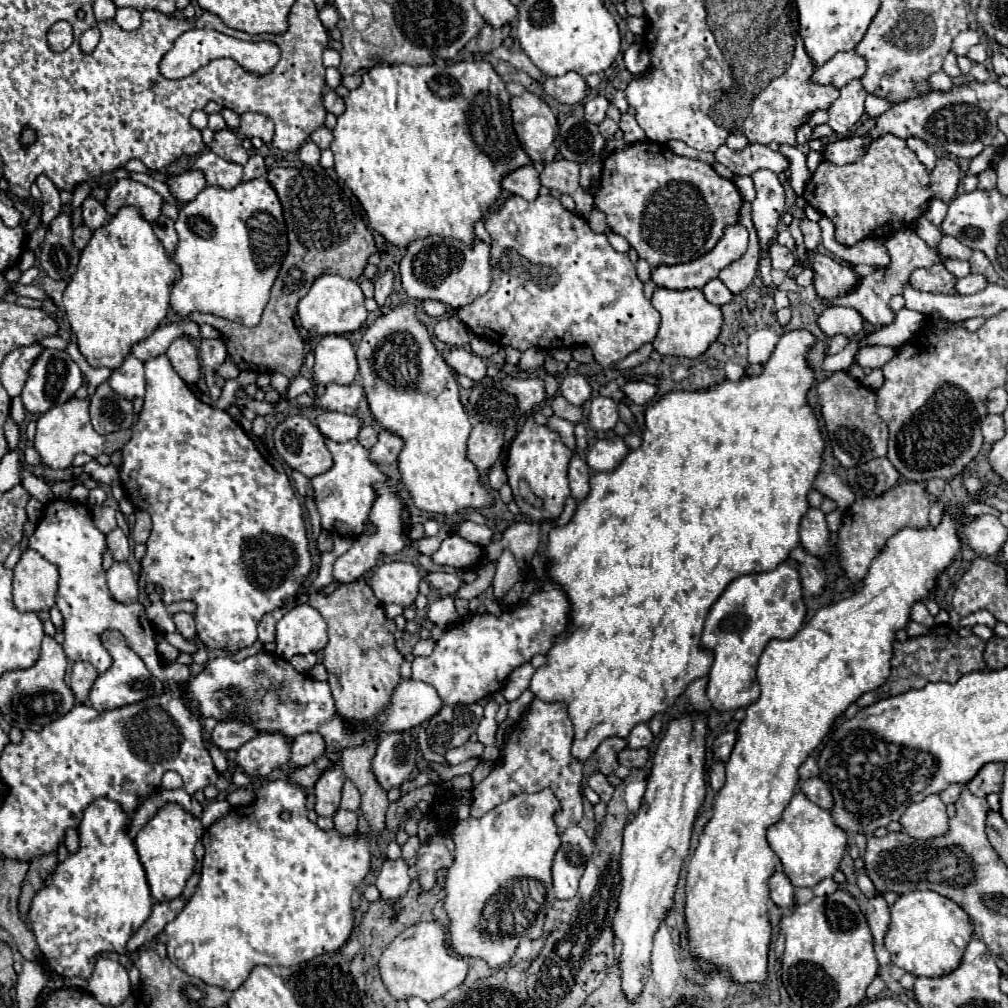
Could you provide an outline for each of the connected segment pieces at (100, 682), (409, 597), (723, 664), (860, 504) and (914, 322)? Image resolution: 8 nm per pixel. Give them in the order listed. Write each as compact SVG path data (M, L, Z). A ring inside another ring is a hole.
M107 631L101 636L103 643L118 643L116 646L108 646L108 652L112 656L112 666L100 674L88 694L88 702L94 710L104 712L104 710L112 710L112 708L120 708L126 704L134 704L144 700L146 696L156 696L162 692L162 684L158 678L154 678L148 668L144 666L142 658L138 658L138 654L134 654L134 650L130 646L126 646L126 638L123 638L119 633Z
M384 562L372 572L374 596L384 604L412 606L422 580L420 568L412 562Z
M782 562L770 572L744 574L736 578L710 608L702 632L702 646L714 652L706 690L712 706L724 712L752 704L760 694L756 664L766 644L774 638L792 638L802 628L804 618L806 606L800 574L788 562Z
M904 482L882 496L876 498L862 498L856 500L850 510L846 510L842 528L838 530L838 560L844 568L846 576L854 582L862 580L870 568L872 558L882 550L886 540L896 534L900 528L924 528L928 526L928 510L930 510L930 496L920 482Z
M903 308L896 313L894 322L888 326L882 326L880 330L866 334L862 338L862 346L874 346L874 344L882 344L882 346L892 346L898 348L900 344L908 342L912 336L916 336L922 326L924 326L926 316L920 313Z

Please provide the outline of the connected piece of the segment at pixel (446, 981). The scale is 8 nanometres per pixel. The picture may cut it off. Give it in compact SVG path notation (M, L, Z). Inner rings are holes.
M436 920L418 922L406 928L382 954L380 976L394 998L418 996L426 1002L442 998L466 980L468 962L462 956L450 956L446 942L446 928Z

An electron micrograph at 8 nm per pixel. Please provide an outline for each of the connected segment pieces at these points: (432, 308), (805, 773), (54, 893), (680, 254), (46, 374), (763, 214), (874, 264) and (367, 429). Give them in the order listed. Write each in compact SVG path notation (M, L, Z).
M426 300L426 302L422 302L422 306L424 306L426 314L428 314L428 316L434 316L434 318L438 318L438 316L444 316L444 314L448 314L448 308L446 308L446 304L442 304L442 302Z
M810 756L810 758L800 766L800 780L804 782L806 778L814 778L814 776L818 776L818 774L820 774L818 764L816 764L816 760Z
M98 798L88 804L82 814L82 822L78 826L80 846L74 854L68 854L64 862L60 862L52 874L44 878L42 888L32 898L32 906L28 912L30 926L34 930L38 948L42 952L42 964L50 974L58 974L60 978L82 978L88 980L94 972L94 964L102 952L126 954L126 944L132 934L142 926L142 922L150 916L152 910L152 894L146 882L146 872L142 870L142 862L138 858L134 840L130 838L130 816L122 810L118 802L108 798Z
M650 140L636 142L626 146L624 150L612 152L602 164L600 188L594 196L594 206L604 212L610 230L624 236L638 252L638 256L652 268L660 264L684 264L700 258L702 254L708 254L720 242L726 226L734 226L738 222L742 204L744 200L734 182L718 176L712 166L700 160L676 156L668 148L664 148L664 144L660 146Z
M46 348L46 350L42 350L42 354L34 362L34 366L30 368L30 376L22 388L20 398L28 412L44 414L46 410L70 400L80 386L82 386L82 372L78 368L78 364L68 356L68 352Z
M756 170L752 174L756 198L752 200L752 222L760 238L762 258L760 258L760 276L766 286L770 286L770 258L768 258L768 244L776 236L776 228L780 224L780 216L784 212L784 188L776 174L770 170Z
M822 216L822 220L820 220L820 228L822 228L822 238L824 238L822 246L826 250L830 250L832 254L840 256L842 260L846 260L848 264L852 264L852 266L866 264L874 270L890 266L890 256L888 256L888 250L882 240L866 238L866 240L858 242L856 246L848 248L848 246L842 246L834 240L834 224L826 216Z
M364 426L362 430L360 430L360 434L358 434L358 442L364 446L364 448L372 448L374 446L374 442L378 440L378 432L372 428L372 426Z

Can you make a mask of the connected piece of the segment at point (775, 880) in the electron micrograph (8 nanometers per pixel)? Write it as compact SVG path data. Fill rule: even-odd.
M774 872L768 886L770 886L770 896L776 906L788 908L794 904L794 886L784 872Z

